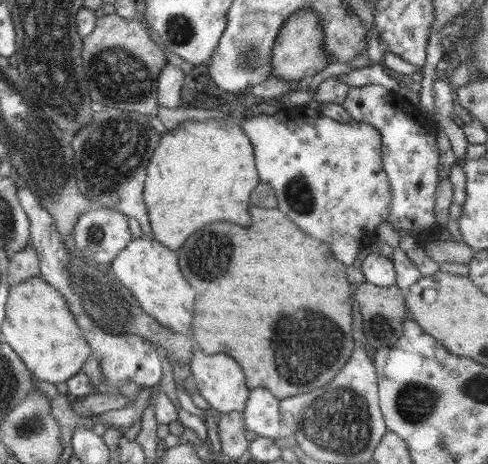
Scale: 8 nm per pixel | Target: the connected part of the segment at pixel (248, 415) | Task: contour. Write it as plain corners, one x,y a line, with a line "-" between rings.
263,387
251,389
243,411
248,431
268,439
281,437
287,432
281,424
282,415
279,399
271,391

